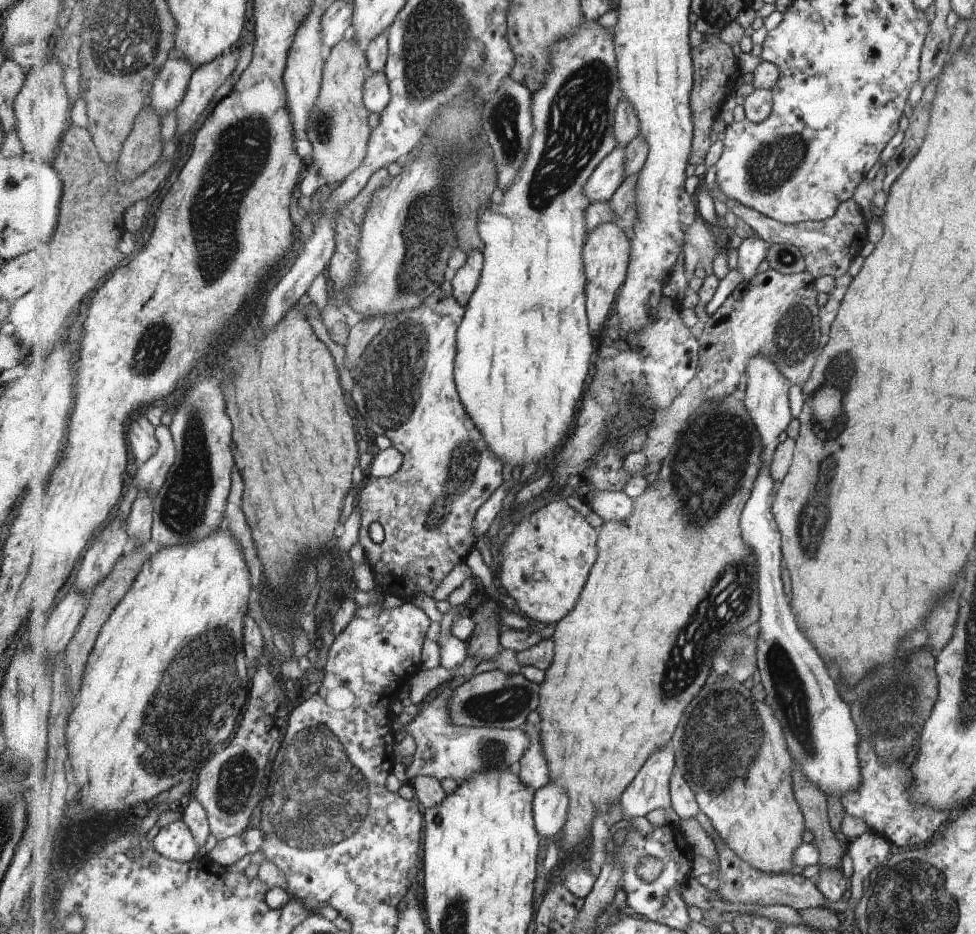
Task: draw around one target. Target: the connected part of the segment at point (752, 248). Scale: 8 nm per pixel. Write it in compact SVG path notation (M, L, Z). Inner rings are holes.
M754 231L752 236L743 239L738 247L738 264L737 268L742 275L743 281L752 280L759 272L759 266L768 255L765 240Z

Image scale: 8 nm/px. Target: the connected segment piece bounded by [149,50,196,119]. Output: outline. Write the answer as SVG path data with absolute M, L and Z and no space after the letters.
M174 50L156 76L149 98L149 103L157 110L161 119L171 114L183 102L196 71L192 64L177 54L177 50Z

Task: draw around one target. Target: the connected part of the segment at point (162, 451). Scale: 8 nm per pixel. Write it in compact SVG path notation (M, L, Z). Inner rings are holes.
M159 425L156 427L159 450L153 458L149 458L136 473L135 481L139 491L155 490L158 492L165 484L171 468L177 460L177 446L170 427Z

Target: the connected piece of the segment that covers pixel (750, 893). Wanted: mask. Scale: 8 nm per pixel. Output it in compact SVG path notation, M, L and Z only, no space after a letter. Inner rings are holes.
M718 835L719 842L715 842L716 850L720 855L720 870L719 870L719 892L723 896L723 900L729 902L737 902L737 904L761 904L764 906L769 905L789 905L795 910L805 910L805 908L815 907L828 907L834 913L842 916L849 912L851 906L851 898L843 901L842 898L839 902L829 902L825 895L820 892L817 885L814 883L813 878L805 878L801 876L797 870L789 873L775 873L763 872L751 864L735 850L731 850L731 846L727 846L727 842Z

